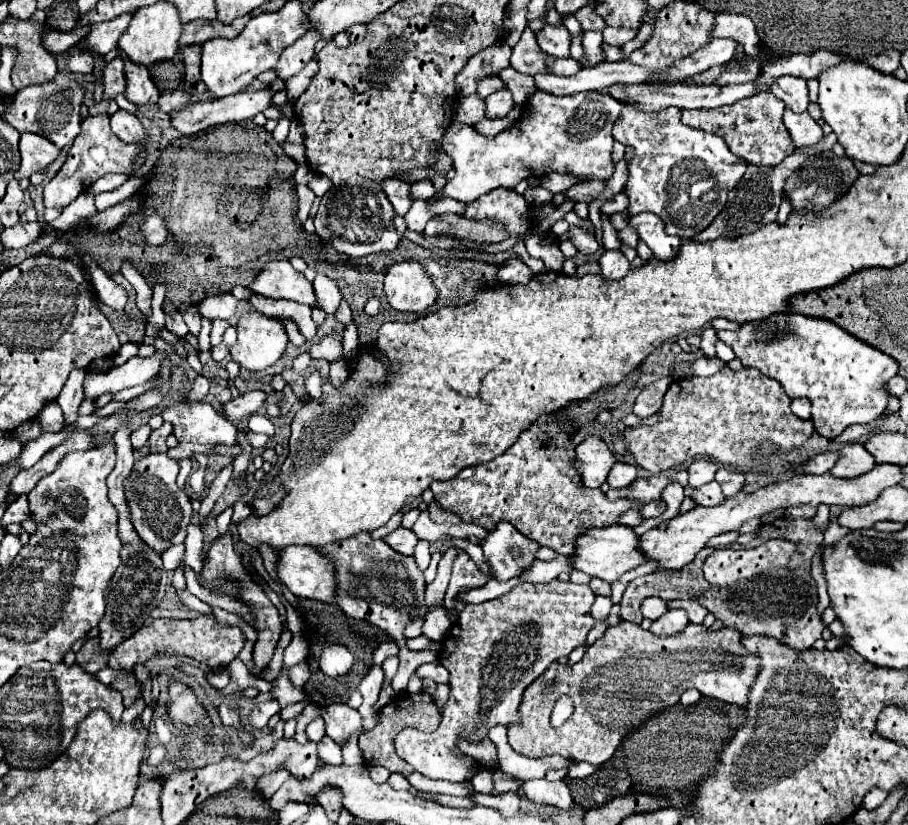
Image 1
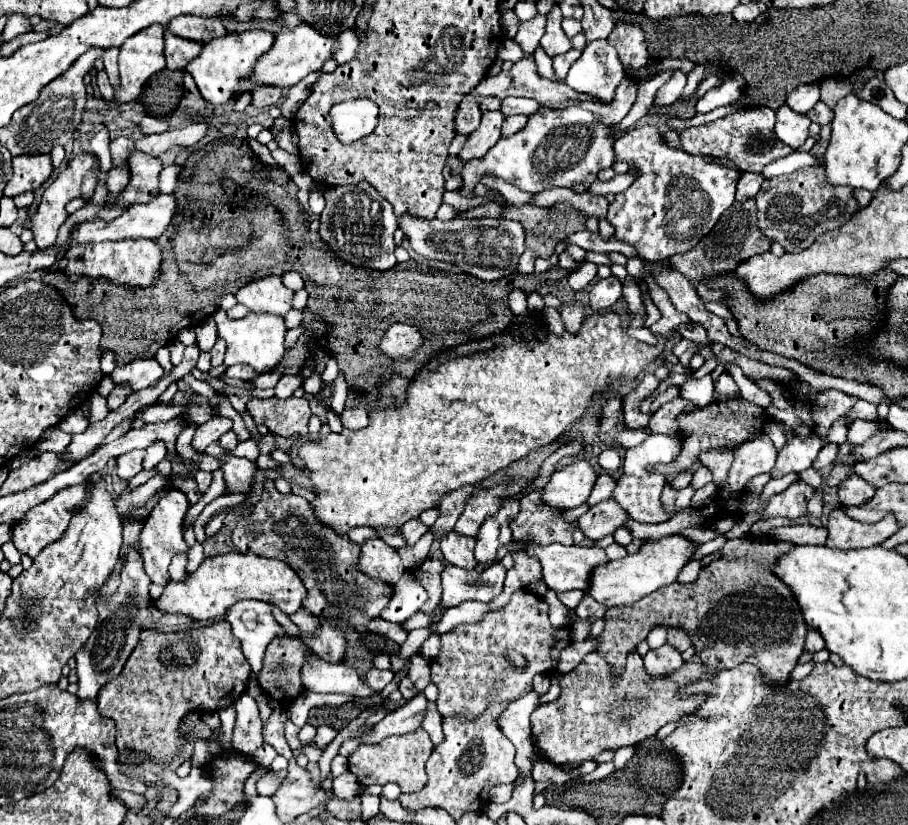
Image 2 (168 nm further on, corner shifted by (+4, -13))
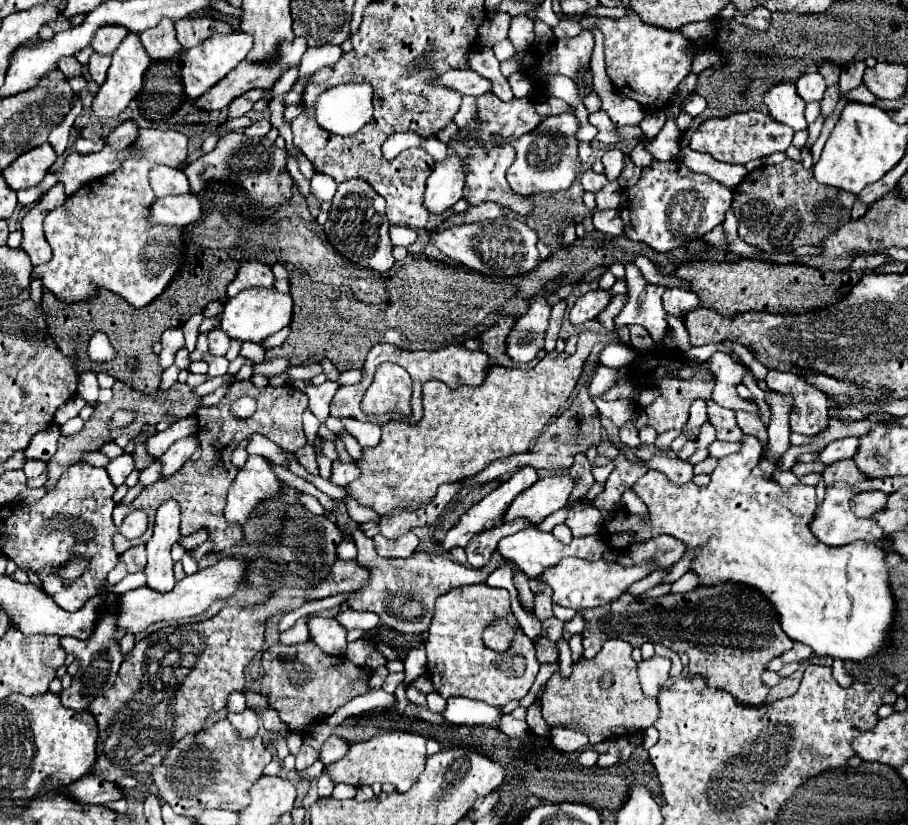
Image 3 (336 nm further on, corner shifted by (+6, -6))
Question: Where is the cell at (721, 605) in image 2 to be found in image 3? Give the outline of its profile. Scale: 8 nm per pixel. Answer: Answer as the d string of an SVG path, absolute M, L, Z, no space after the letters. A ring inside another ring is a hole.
M733 581L699 585L687 593L669 593L669 595L661 595L657 599L645 599L645 601L625 593L625 597L619 597L609 605L603 605L597 609L585 609L581 611L581 615L585 617L585 623L587 623L587 627L583 629L585 659L595 657L607 639L623 639L631 643L631 647L641 647L645 641L663 643L677 653L689 655L689 661L691 661L689 675L695 675L695 673L705 675L709 685L733 693L741 703L747 703L747 705L761 705L765 701L769 687L761 681L761 673L767 669L767 663L771 659L783 655L793 645L793 641L781 629L777 611L767 601L767 597L763 597L763 593L759 593L749 585L743 585L743 583L737 585Z

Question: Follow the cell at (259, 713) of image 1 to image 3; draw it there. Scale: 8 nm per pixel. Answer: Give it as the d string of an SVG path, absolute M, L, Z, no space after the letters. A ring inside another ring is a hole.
M245 709L243 713L229 713L227 719L243 739L253 739L259 733L259 717L253 709Z

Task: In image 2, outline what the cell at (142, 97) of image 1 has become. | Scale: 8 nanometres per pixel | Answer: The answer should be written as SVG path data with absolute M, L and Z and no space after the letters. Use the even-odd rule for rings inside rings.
M105 52L103 54L103 62L105 62L105 72L111 80L111 86L117 88L119 86L119 72L117 72L117 54L119 52Z

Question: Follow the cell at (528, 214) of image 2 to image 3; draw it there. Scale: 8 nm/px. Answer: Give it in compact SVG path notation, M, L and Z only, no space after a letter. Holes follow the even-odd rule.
M479 203L477 207L475 205L469 205L469 209L465 213L451 213L447 215L447 223L449 225L457 225L457 223L473 223L473 221L483 221L483 219L495 219L495 217L501 217L505 215L505 207L503 205L495 205L495 203Z

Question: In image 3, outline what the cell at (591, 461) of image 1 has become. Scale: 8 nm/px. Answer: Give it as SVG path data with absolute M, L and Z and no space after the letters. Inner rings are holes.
M567 471L543 477L535 485L531 485L525 493L521 493L513 501L513 505L509 505L505 521L527 517L533 525L537 525L553 511L565 507L571 491L573 491L573 477Z

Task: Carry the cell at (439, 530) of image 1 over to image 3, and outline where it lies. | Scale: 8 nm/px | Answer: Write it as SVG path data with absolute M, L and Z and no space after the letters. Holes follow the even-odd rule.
M381 533L373 537L375 549L383 557L411 557L419 547L419 537L415 533L405 533L397 539L385 539Z

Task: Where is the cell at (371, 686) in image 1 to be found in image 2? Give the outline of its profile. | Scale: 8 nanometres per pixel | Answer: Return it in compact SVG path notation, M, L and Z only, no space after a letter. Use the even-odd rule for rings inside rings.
M371 668L365 676L363 676L363 684L367 684L369 688L373 690L383 690L389 682L393 680L393 672L391 670L377 670L377 668Z

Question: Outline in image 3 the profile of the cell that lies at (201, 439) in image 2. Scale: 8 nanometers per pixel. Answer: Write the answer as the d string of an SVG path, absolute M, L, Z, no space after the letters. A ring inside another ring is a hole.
M189 435L189 437L183 437L179 441L175 441L165 455L161 455L161 463L163 463L163 471L161 471L161 477L167 477L167 475L173 475L175 471L181 469L181 465L193 455L193 451L199 447L199 435Z

